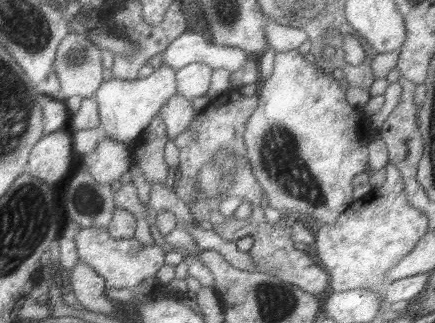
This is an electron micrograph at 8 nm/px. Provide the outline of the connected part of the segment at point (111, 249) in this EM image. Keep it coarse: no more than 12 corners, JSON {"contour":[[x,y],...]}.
{"contour":[[106,228],[76,236],[80,262],[108,290],[138,290],[164,266],[162,246],[114,240]]}

